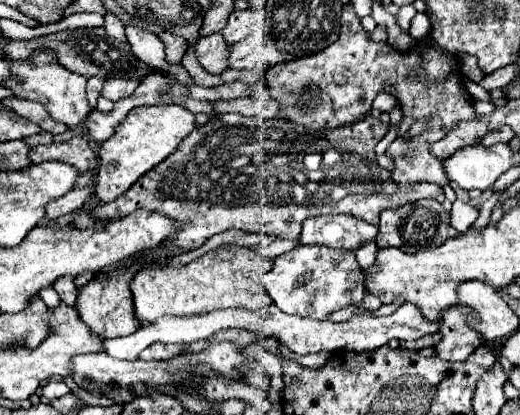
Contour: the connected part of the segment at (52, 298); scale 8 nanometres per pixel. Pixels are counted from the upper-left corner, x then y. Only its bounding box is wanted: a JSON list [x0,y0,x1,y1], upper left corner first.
[39,287,61,309]

